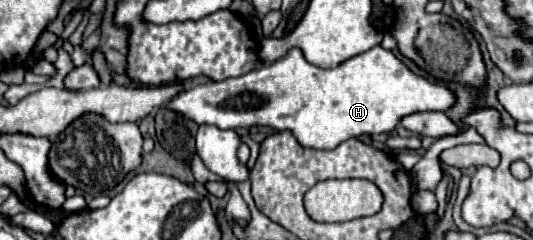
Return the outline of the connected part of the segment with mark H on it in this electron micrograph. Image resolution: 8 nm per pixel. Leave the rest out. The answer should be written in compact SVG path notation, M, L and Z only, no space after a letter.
M375 46L369 52L357 54L335 68L319 68L305 60L299 48L291 48L283 58L261 66L259 70L251 70L237 78L227 78L221 82L207 82L201 86L191 86L181 92L175 100L167 104L167 108L177 108L183 116L189 116L197 124L213 124L221 130L229 128L251 128L251 126L269 126L273 130L289 130L301 146L331 150L339 146L343 140L361 136L361 134L393 134L399 126L401 118L427 112L441 110L447 112L455 104L455 92L443 84L433 82L431 78L417 76L411 72L407 64L403 64L393 52Z

